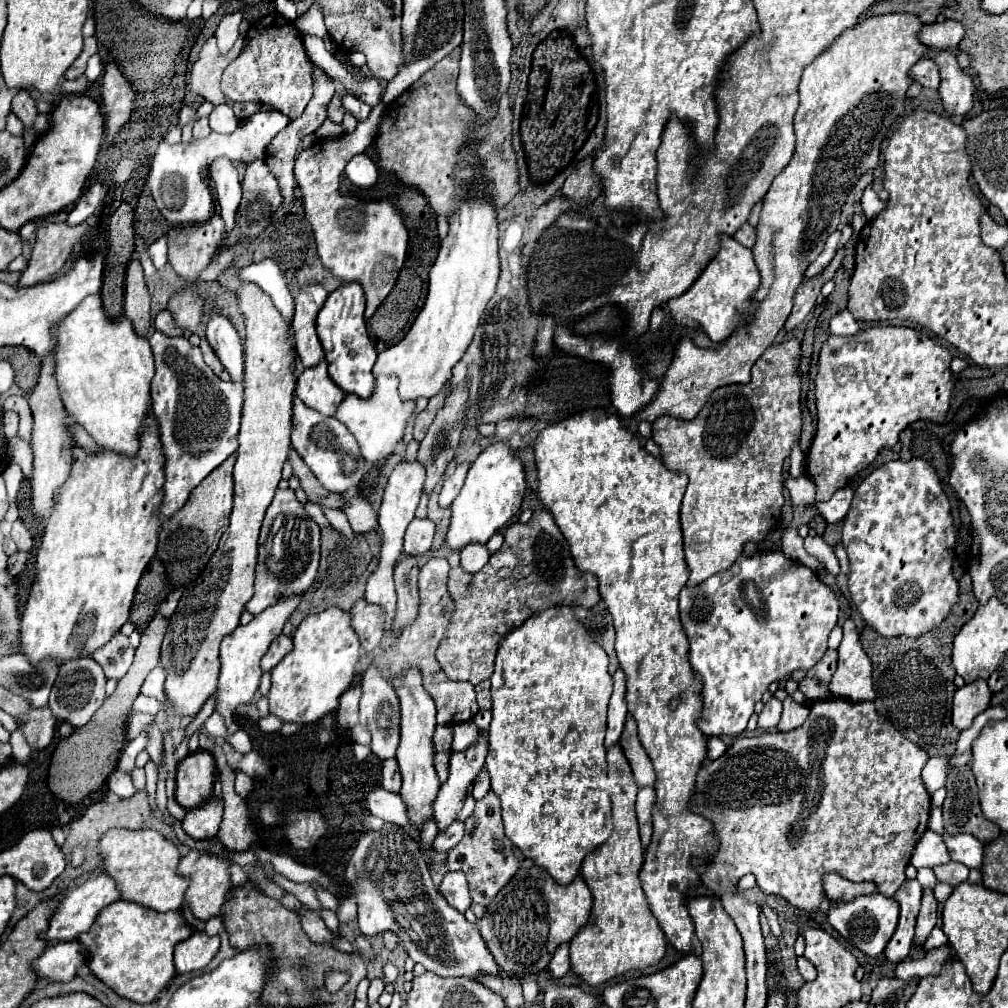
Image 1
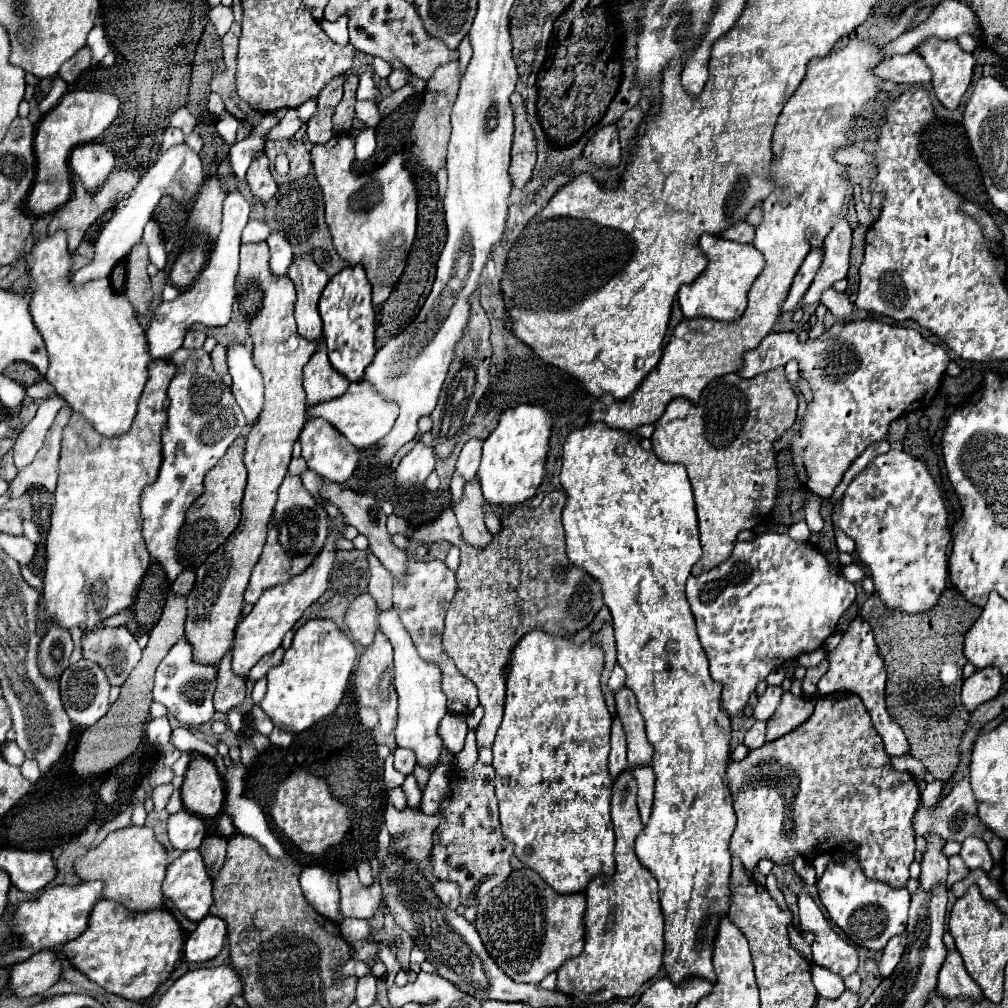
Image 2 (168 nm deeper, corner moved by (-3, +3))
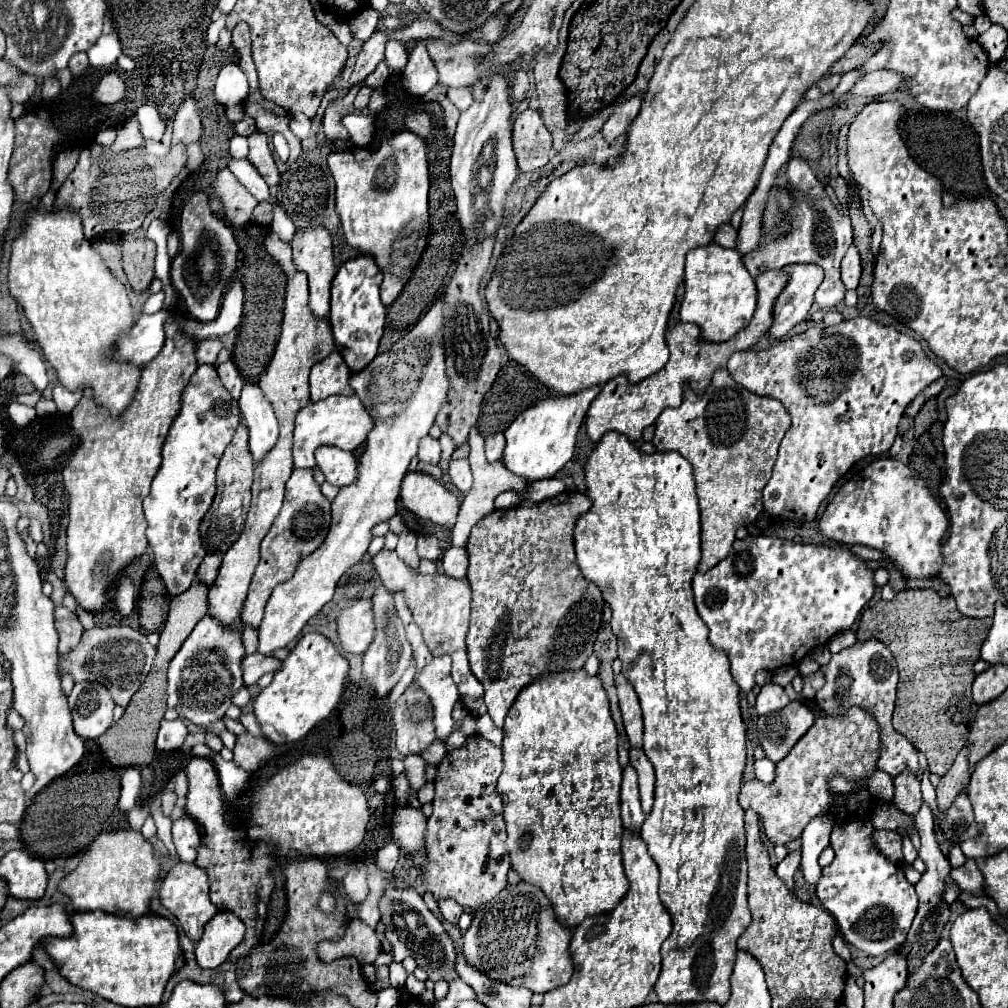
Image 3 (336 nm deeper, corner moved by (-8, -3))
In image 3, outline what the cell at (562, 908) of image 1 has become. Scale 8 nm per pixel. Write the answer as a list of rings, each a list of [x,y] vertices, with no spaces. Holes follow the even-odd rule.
[[[520,882],[516,886],[504,888],[496,898],[492,898],[492,902],[488,902],[488,906],[476,910],[470,928],[462,936],[462,950],[466,962],[478,968],[480,972],[484,972],[488,978],[496,982],[506,982],[510,986],[524,986],[532,992],[544,994],[552,988],[564,986],[572,976],[574,966],[568,952],[570,938],[572,932],[564,924],[556,922],[550,900],[536,886]]]

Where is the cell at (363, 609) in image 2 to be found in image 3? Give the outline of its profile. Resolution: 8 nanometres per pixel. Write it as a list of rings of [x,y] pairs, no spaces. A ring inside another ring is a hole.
[[[358,600],[354,606],[344,608],[338,618],[338,638],[346,652],[364,654],[374,638],[372,602]]]

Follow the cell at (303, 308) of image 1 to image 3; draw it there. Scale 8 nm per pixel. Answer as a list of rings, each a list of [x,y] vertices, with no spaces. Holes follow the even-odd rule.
[[[324,226],[298,228],[292,238],[292,250],[294,250],[296,268],[306,272],[308,280],[310,280],[310,310],[314,312],[314,316],[326,318],[330,312],[330,284],[336,274],[332,236],[328,234],[328,230],[324,230]]]

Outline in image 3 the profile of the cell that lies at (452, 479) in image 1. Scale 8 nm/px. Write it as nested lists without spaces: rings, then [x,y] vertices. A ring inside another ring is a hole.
[[[492,434],[486,438],[486,460],[496,462],[500,460],[500,454],[504,452],[504,434]]]

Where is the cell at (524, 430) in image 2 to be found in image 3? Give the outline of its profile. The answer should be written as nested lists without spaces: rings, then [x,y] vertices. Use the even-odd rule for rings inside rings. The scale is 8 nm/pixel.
[[[602,386],[596,390],[582,390],[574,396],[552,396],[536,402],[510,424],[506,430],[506,450],[502,462],[514,474],[526,478],[528,482],[552,478],[574,454],[576,434],[584,420],[586,410],[590,408],[592,400],[600,394]]]

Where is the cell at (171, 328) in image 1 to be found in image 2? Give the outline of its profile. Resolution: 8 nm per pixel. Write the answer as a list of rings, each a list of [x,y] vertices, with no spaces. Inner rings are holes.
[[[189,330],[187,336],[185,336],[185,340],[183,340],[183,346],[185,348],[201,348],[203,342],[205,342],[205,338],[207,336],[201,330]]]

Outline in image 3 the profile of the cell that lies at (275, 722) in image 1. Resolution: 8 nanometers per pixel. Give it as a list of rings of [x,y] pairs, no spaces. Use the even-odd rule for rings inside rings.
[[[240,714],[238,720],[240,720],[240,724],[242,724],[250,734],[254,734],[254,736],[262,736],[262,730],[260,730],[260,726],[258,726],[254,714]]]

